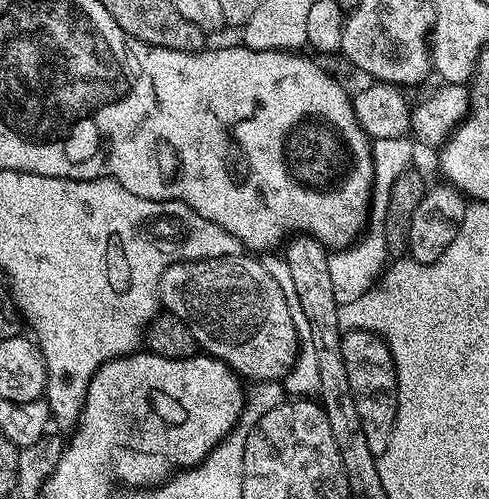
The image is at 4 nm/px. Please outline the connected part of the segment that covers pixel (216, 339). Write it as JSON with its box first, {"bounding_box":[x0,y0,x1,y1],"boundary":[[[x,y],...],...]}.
{"bounding_box":[159,252,300,382],"boundary":[[[224,252],[198,259],[179,259],[170,265],[159,280],[159,299],[166,312],[177,315],[193,331],[196,346],[204,354],[224,361],[240,378],[248,382],[278,381],[295,366],[300,356],[299,333],[291,318],[292,302],[285,299],[277,279],[269,275],[267,265],[255,255]]]}

